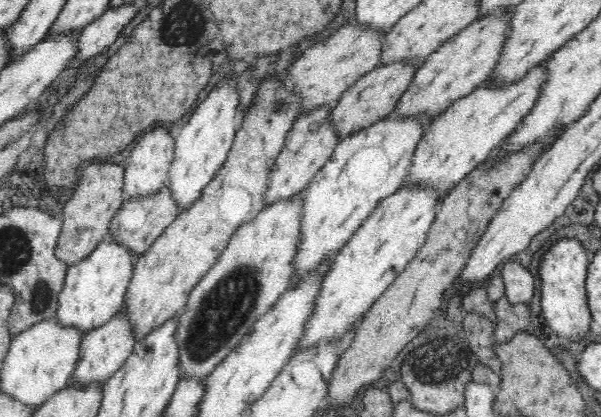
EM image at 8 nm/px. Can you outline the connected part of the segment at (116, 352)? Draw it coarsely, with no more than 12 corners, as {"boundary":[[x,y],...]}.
{"boundary":[[129,309],[83,335],[70,380],[105,382],[133,352]]}

